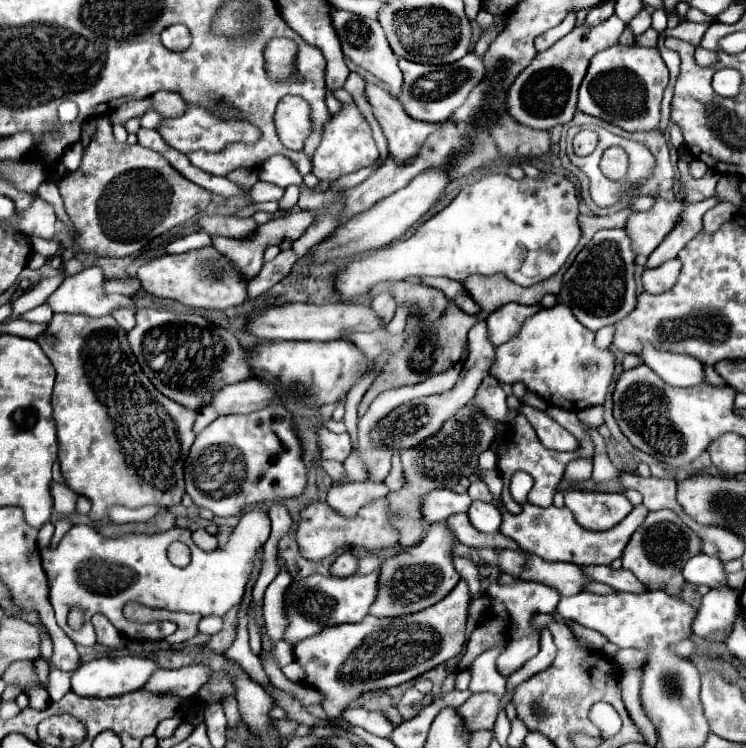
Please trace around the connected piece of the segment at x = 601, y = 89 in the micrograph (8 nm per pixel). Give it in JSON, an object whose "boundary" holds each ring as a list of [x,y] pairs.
{"boundary":[[[615,44],[593,56],[587,76],[579,88],[579,112],[615,124],[627,132],[635,130],[657,130],[659,108],[665,86],[669,82],[669,70],[659,56],[657,48],[643,46],[621,46]]]}

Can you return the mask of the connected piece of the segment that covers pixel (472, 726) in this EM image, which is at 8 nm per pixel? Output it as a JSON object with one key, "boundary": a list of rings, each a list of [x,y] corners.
{"boundary":[[[515,688],[505,690],[503,696],[497,696],[493,692],[473,694],[457,708],[457,712],[459,712],[459,716],[463,716],[463,724],[467,724],[469,732],[487,730],[487,728],[493,728],[499,710],[503,706],[507,706],[507,702],[513,698],[513,694],[515,694]]]}

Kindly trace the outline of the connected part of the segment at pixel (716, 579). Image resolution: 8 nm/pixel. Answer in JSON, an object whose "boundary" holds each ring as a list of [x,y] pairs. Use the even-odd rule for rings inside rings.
{"boundary":[[[697,554],[687,564],[683,566],[683,578],[687,584],[695,586],[723,586],[725,584],[725,572],[723,572],[723,562],[715,556],[705,556]]]}

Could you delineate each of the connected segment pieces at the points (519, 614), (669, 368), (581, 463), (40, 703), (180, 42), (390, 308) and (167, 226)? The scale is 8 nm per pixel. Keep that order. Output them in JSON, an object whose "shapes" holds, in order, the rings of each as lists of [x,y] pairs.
{"shapes":[[[[497,578],[485,588],[485,594],[491,600],[503,602],[505,608],[509,610],[509,616],[511,616],[511,624],[513,624],[511,642],[503,650],[503,654],[499,654],[497,660],[495,660],[499,674],[507,678],[539,652],[539,630],[533,626],[533,614],[553,614],[557,600],[561,596],[559,596],[559,592],[555,592],[555,588],[547,588],[547,584],[539,584],[539,582],[533,582],[533,580],[521,580],[521,578],[511,582],[511,584],[499,584],[499,578]]],[[[645,346],[643,362],[651,366],[671,386],[695,386],[705,382],[703,364],[691,356],[661,352]]],[[[581,458],[581,460],[575,460],[567,466],[565,470],[565,480],[567,482],[583,482],[583,480],[589,480],[591,478],[591,468],[593,468],[593,462],[587,460],[587,458]]],[[[41,684],[27,688],[27,696],[29,696],[31,708],[47,708],[47,704],[49,704],[49,694]]],[[[175,24],[175,26],[169,26],[169,28],[163,30],[161,42],[171,52],[183,52],[183,50],[187,50],[191,46],[191,34],[189,34],[187,26]]],[[[379,294],[377,298],[373,298],[371,308],[375,308],[375,312],[379,312],[379,316],[383,316],[383,322],[387,326],[395,314],[395,300],[389,294]]],[[[107,116],[97,118],[97,132],[91,138],[89,146],[85,148],[79,170],[71,172],[69,180],[59,180],[57,188],[65,202],[65,212],[69,214],[73,224],[71,236],[79,242],[81,250],[95,256],[113,256],[113,258],[139,252],[153,238],[169,232],[175,226],[181,226],[183,222],[191,220],[195,214],[205,210],[211,200],[211,192],[181,176],[159,152],[143,148],[139,144],[127,146],[117,142]]]]}

